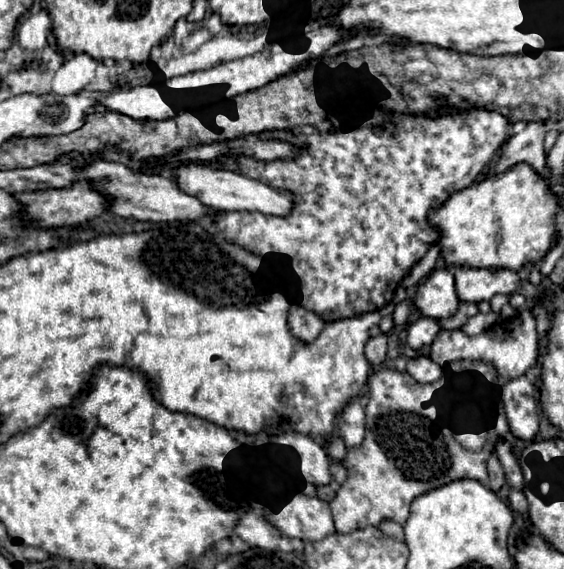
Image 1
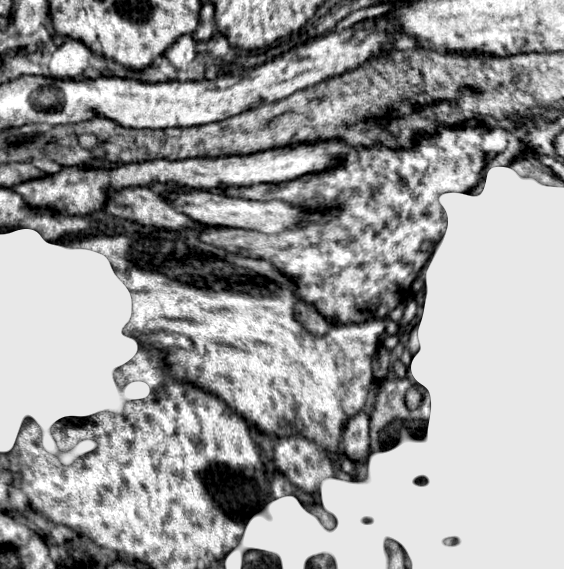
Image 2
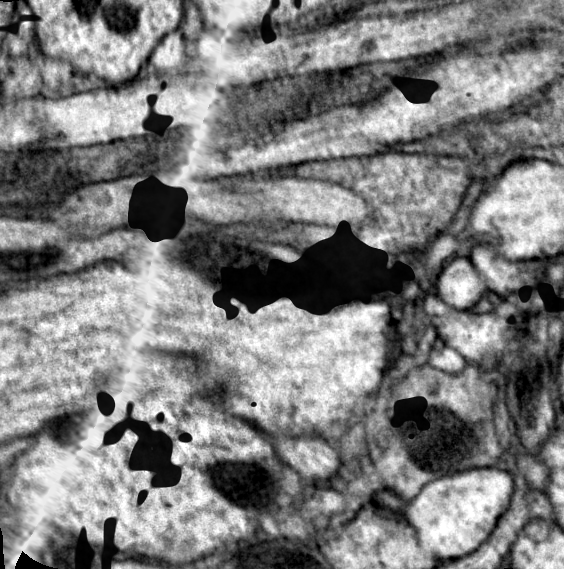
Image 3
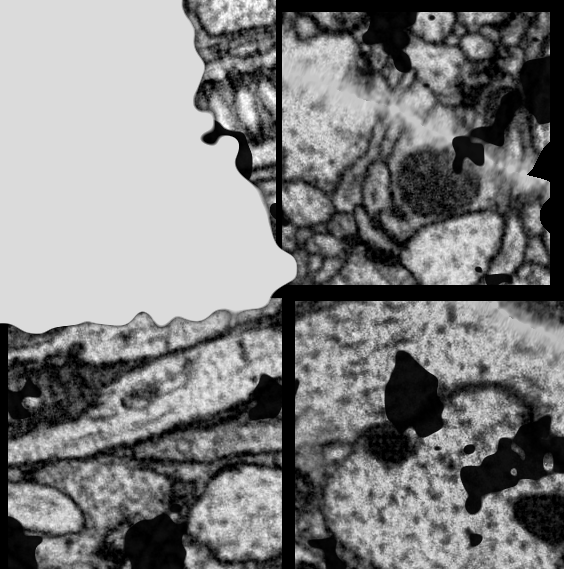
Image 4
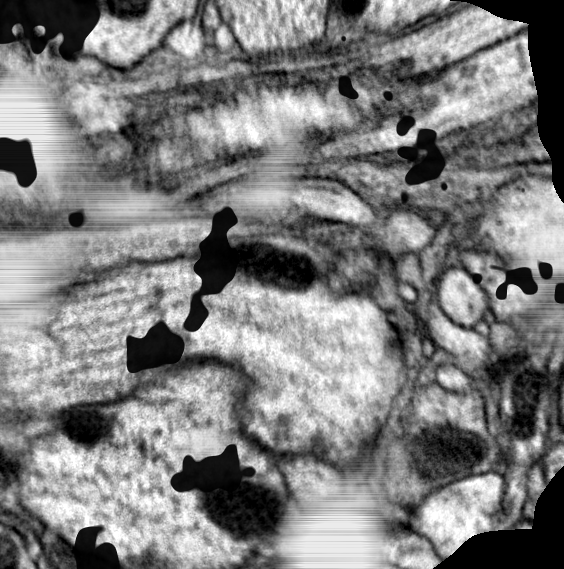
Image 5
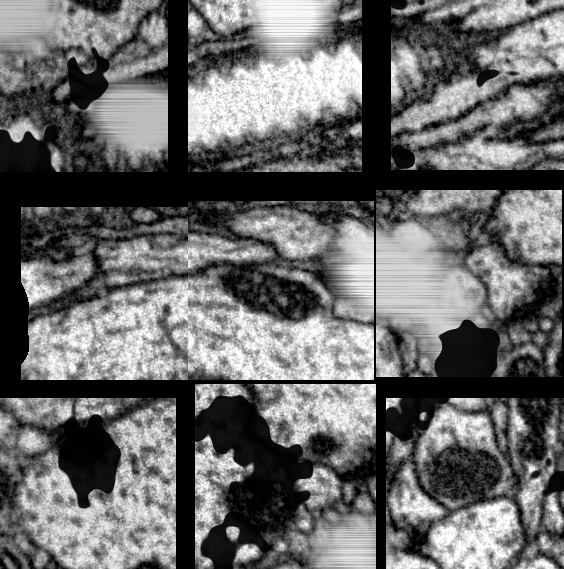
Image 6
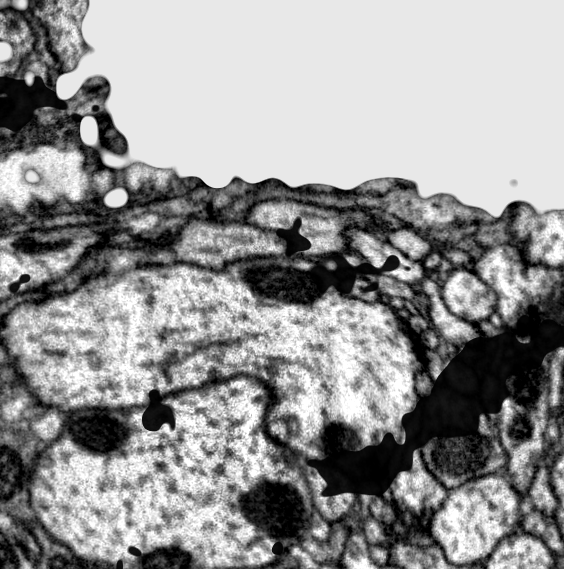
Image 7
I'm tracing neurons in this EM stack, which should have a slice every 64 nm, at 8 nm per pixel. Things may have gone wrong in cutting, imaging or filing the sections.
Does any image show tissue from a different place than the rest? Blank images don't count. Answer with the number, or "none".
none

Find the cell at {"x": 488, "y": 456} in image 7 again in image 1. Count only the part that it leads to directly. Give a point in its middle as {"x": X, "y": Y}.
{"x": 409, "y": 447}

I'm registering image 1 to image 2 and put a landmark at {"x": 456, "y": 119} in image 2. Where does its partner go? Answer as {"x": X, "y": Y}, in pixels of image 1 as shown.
{"x": 464, "y": 117}

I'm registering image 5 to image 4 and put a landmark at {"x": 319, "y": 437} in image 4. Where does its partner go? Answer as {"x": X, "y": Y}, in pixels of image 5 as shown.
{"x": 12, "y": 416}

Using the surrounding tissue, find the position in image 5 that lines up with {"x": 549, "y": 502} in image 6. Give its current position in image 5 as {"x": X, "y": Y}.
{"x": 536, "y": 475}

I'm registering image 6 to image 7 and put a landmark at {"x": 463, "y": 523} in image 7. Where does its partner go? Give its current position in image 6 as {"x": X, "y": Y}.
{"x": 471, "y": 544}

